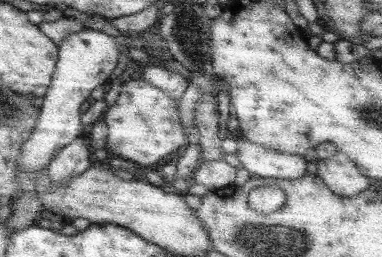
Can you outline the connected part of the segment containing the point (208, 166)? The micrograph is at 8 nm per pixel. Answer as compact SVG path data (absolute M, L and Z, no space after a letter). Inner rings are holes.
M225 159L208 160L196 166L189 182L213 190L231 186L236 179L237 169L227 163Z

